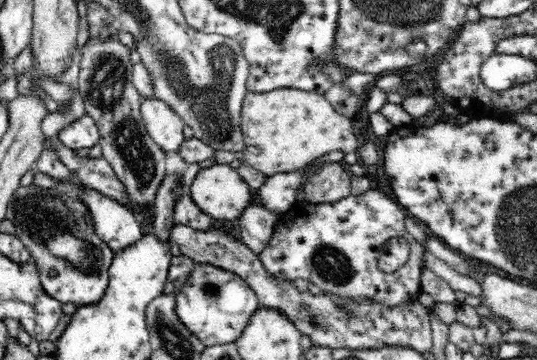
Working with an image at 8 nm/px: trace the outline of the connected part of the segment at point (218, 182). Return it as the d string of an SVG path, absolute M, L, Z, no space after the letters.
M229 164L200 169L190 191L201 211L216 220L238 219L252 205L250 186Z

